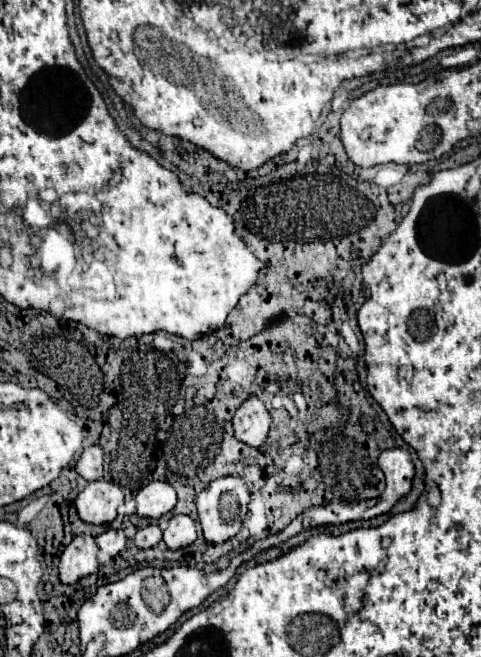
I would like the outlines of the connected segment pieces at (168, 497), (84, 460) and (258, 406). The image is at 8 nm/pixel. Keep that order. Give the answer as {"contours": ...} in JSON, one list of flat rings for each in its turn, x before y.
{"contours":[[[150,482,144,486,138,496,138,516,140,518,152,518,158,520,166,512,170,512,176,506,176,492,168,482]],[[100,446,84,448,82,456,76,462,76,472,88,482,100,480,102,478,102,462,104,462,104,452]],[[250,396,234,414,234,436,252,448,260,448,268,438,270,422,272,416,264,402,258,396]]]}

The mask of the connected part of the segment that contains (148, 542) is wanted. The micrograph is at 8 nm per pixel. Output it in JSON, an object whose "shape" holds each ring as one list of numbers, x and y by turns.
{"shape":[[150,524,146,528,140,528,134,536,134,542,138,548,152,548,162,540,162,530,158,528,158,524]]}

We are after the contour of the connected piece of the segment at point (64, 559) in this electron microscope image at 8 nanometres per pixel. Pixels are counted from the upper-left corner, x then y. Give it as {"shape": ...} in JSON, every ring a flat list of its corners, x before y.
{"shape":[[76,536,60,556,60,582,76,584,98,570,98,546,92,536]]}

